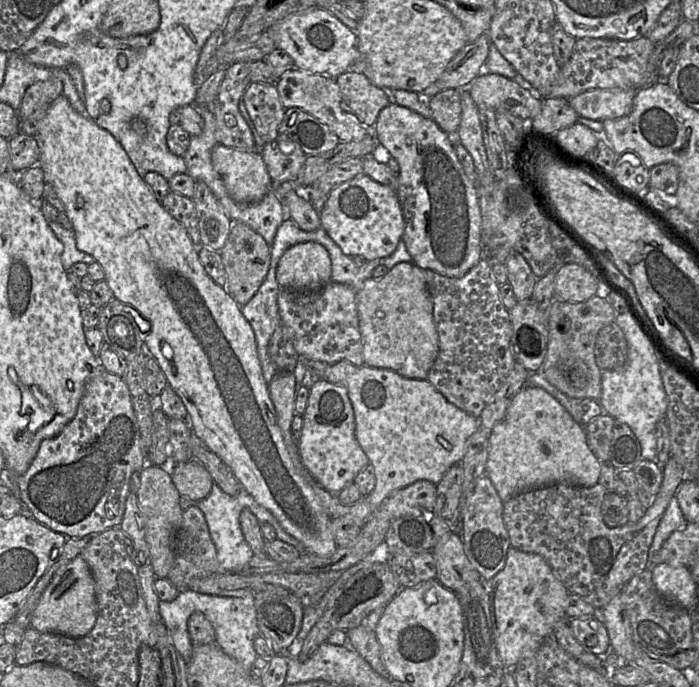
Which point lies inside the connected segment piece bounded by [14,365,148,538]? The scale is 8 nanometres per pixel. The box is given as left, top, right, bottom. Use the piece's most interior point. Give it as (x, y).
(77, 484)

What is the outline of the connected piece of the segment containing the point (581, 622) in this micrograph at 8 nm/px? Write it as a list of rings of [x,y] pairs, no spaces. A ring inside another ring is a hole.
[[[601,610],[587,618],[568,618],[568,624],[577,642],[589,653],[603,657],[611,651],[608,631],[601,621]]]

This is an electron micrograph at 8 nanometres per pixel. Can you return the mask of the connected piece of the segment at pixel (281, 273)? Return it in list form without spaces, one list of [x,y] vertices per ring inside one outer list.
[[[315,242],[296,244],[282,255],[276,278],[281,289],[313,292],[331,281],[332,264],[327,249]]]

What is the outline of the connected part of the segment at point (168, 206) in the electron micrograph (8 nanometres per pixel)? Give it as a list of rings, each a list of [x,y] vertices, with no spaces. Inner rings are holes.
[[[170,190],[161,204],[173,218],[184,226],[192,243],[196,247],[201,246],[198,220],[192,198]]]

